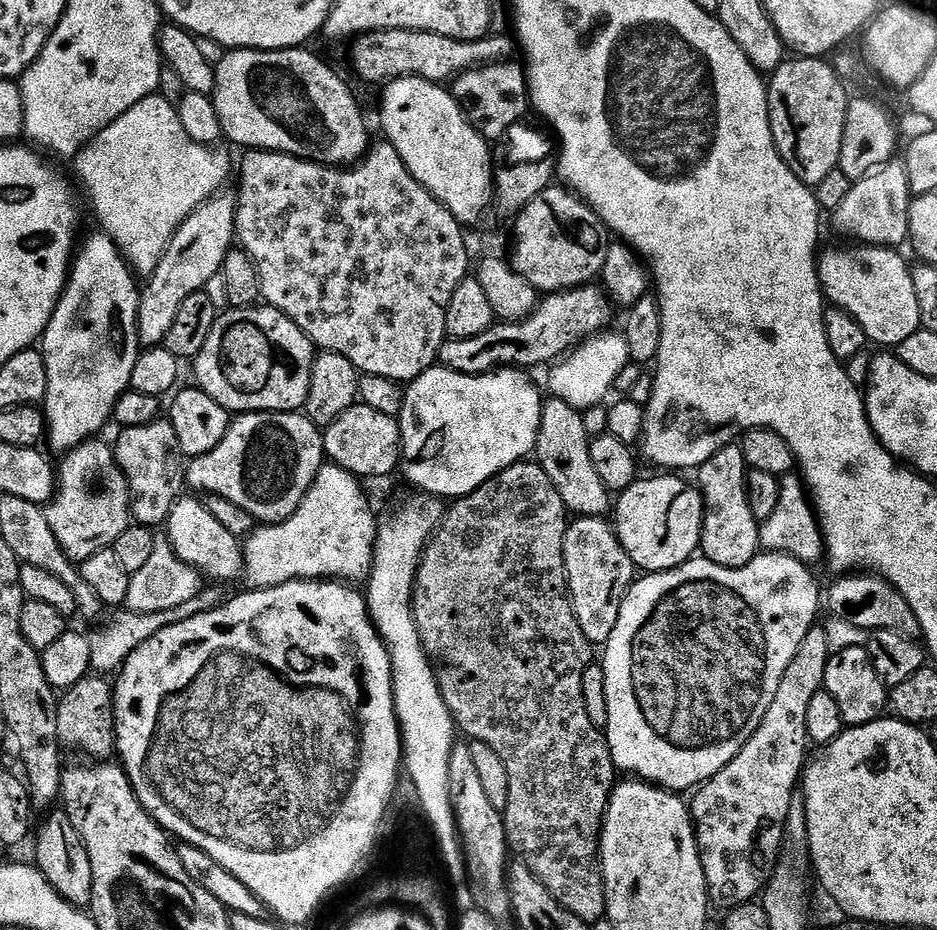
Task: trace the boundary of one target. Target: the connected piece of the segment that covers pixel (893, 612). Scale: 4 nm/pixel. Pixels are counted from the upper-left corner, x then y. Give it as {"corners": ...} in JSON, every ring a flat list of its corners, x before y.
{"corners":[[840,574,835,577,829,588,826,588,826,608,833,612,843,623,858,629,890,630,902,634,914,641,921,639,920,623,910,610,906,598,898,594,898,590,878,574]]}

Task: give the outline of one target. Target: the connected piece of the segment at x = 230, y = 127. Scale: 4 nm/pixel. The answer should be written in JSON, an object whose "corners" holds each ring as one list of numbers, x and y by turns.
{"corners":[[307,47,279,48,278,50,262,50,261,48,238,48,223,53,220,64,215,65,216,85,212,91,213,106,217,108,218,120,221,123,223,135,234,143,241,144,244,150,263,150,265,152,285,152,291,156,297,156,300,160,312,160,315,164,330,164,333,166,355,166,368,155,370,139,368,140,368,124,364,121,364,112,352,93,352,88,327,64,319,60,312,52,307,52]]}

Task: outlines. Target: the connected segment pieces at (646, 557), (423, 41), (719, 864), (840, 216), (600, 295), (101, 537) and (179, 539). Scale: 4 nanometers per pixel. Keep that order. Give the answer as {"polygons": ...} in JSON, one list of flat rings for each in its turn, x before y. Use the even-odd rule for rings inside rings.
{"polygons":[[[656,474,660,476,652,476,649,480,643,480,643,478,637,478,629,486,629,488,621,491,618,498,620,501,615,501,614,504,614,516,616,512,616,520,614,519,614,527,616,530,616,536,622,542,622,546,626,550,626,554,630,554,633,564,636,565,637,569,643,570,645,573,649,572,665,572,671,568,677,568,682,566,688,560,693,559,697,555,700,547,700,535,702,534,702,526,704,525,704,498,700,495,700,489,695,483,687,484,683,480,683,475,680,474]],[[378,30,363,32,352,44,352,68,368,84,383,86,389,80,403,76,417,76,432,84,443,85,457,76,482,68,485,64,498,64,513,59,514,40,511,35,489,34,480,40,455,40,446,34,430,34,422,30]],[[813,626,806,638,802,638,798,654,794,654,794,662,786,666,786,674,782,674,782,682,778,682,778,694,774,694,774,702,770,702,770,710,766,710,766,718,762,718,760,729,722,771,695,789,696,797,690,800,692,823,696,826,696,841,700,847,708,895,715,903,717,900,721,904,721,909,727,910,737,908,739,904,753,903,763,893,766,887,766,873,769,871,768,863,775,858,776,851,785,843,784,823,789,813,791,798,798,792,798,785,806,767,804,751,810,748,806,734,806,706,810,706,814,694,818,694,824,687,824,675,830,655,830,632,820,627]],[[894,158,890,163,882,165,878,171,871,172,866,178,853,183,850,195,834,214,836,228,857,245,899,249,899,244,909,239,908,219,913,199,913,194,908,189,908,175,904,165]],[[599,283,585,284,571,292,553,292,537,303,536,309,519,324,493,323,490,330,474,338,445,339,440,347,439,367,449,368,458,374,481,376,502,368,533,370,539,364,545,366,568,355,589,336,598,336,609,327,614,304]],[[93,438,79,448,67,453,58,464,58,491,44,508,46,522,54,530,54,538,62,546,69,560,83,562,104,548,111,548,118,534,122,534,133,523,132,495,128,493,126,474,118,466,116,453,111,443,103,444,103,439]],[[181,498,170,510,166,521,168,528,167,543,190,567,196,569,201,577,212,580,232,580,244,571,244,554,241,541,226,526,220,525,214,519,214,514,204,505,203,499,188,500]]]}

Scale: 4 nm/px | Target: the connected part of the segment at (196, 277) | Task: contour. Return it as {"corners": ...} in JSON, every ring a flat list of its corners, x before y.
{"corners":[[221,190,198,206,198,210,191,212,182,226,178,226,174,238,168,243,158,266,140,293,136,325,138,338,145,349,161,347,166,334,170,334,170,326,174,326,178,306,182,306,190,294,205,291,210,278,220,274,226,254,232,251,236,240,236,206,235,195,231,191]]}

